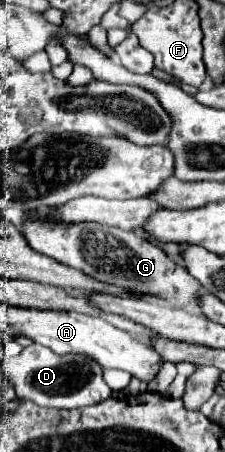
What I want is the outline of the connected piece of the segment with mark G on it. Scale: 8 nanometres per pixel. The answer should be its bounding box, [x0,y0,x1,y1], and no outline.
[22,220,198,308]

